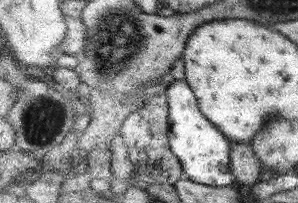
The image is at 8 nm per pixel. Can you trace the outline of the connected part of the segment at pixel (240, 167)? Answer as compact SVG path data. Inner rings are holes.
M233 143L230 157L231 172L237 183L252 186L259 182L264 170L255 156L252 143Z

